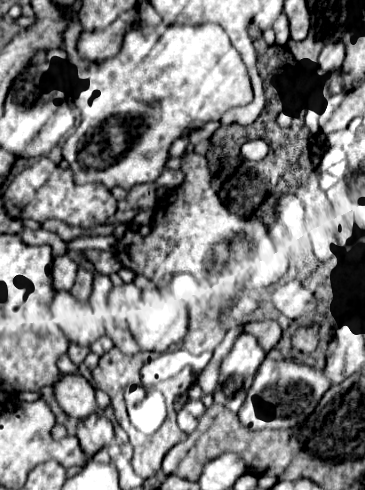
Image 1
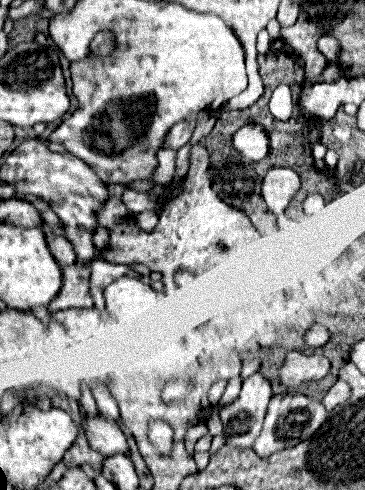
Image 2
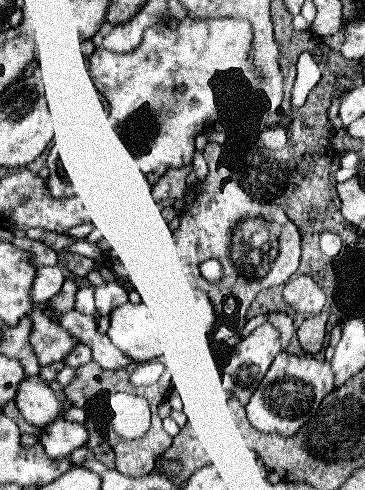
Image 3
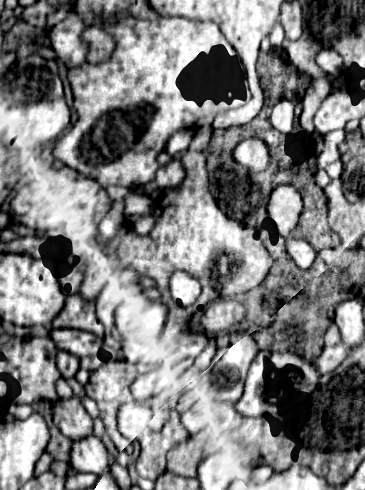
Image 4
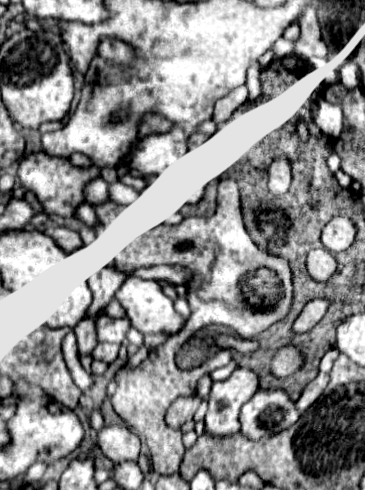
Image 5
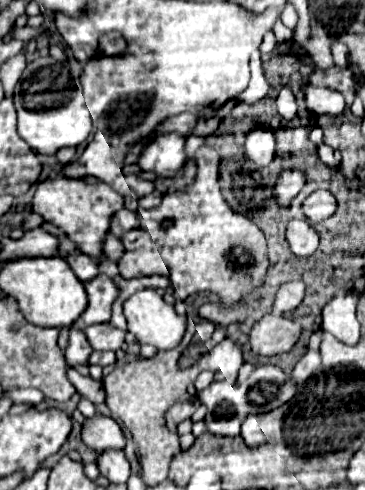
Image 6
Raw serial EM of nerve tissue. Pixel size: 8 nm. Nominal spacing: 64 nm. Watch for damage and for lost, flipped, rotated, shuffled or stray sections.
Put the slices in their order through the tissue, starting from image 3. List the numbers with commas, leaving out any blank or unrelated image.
3, 1, 4, 2, 6, 5

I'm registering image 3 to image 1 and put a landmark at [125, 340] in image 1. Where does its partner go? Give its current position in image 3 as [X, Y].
[107, 349]

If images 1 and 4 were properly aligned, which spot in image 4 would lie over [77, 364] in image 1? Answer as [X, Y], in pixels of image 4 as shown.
[66, 382]

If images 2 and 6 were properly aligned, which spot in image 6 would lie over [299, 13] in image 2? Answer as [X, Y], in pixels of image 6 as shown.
[306, 13]

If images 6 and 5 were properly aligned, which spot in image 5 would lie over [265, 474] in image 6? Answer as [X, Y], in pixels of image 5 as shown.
[261, 465]

